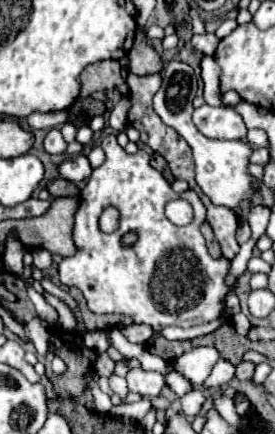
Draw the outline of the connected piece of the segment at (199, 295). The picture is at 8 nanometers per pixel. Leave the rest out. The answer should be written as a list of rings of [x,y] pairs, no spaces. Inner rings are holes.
[[[113,134],[103,138],[101,148],[105,150],[105,162],[93,170],[91,178],[87,180],[87,186],[81,190],[81,196],[79,196],[79,210],[75,214],[75,226],[73,226],[73,242],[77,246],[77,252],[71,258],[63,258],[63,262],[59,264],[59,280],[65,286],[77,286],[83,292],[89,310],[95,314],[105,314],[105,312],[125,314],[125,316],[131,316],[135,324],[151,324],[153,328],[163,328],[163,326],[191,328],[191,326],[217,320],[221,314],[221,302],[225,294],[229,292],[229,286],[223,282],[229,270],[229,260],[215,260],[207,252],[205,238],[199,230],[201,222],[205,220],[205,208],[199,196],[193,190],[175,194],[169,182],[161,176],[161,172],[157,172],[149,164],[149,154],[145,150],[127,154],[117,144]],[[175,198],[185,198],[193,206],[195,210],[193,224],[175,226],[173,222],[167,220],[163,208],[169,200],[175,200]],[[109,204],[121,210],[121,224],[117,232],[103,234],[99,230],[99,214]],[[129,232],[137,234],[137,240],[131,246],[123,246],[121,238]]]

